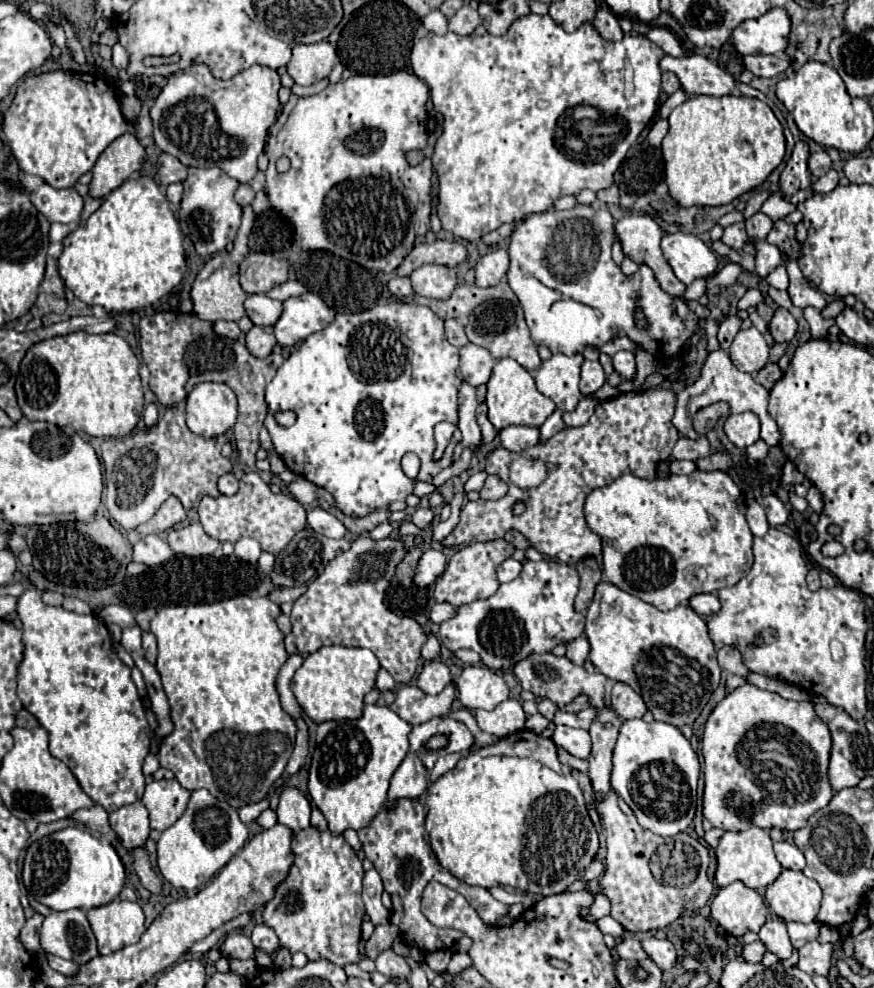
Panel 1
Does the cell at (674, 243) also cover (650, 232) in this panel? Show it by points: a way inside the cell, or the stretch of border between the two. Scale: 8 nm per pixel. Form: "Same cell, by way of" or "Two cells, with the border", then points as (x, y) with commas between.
Two cells, with the border (666, 233), (660, 243), (663, 256), (670, 264), (675, 276), (682, 283), (688, 285)

